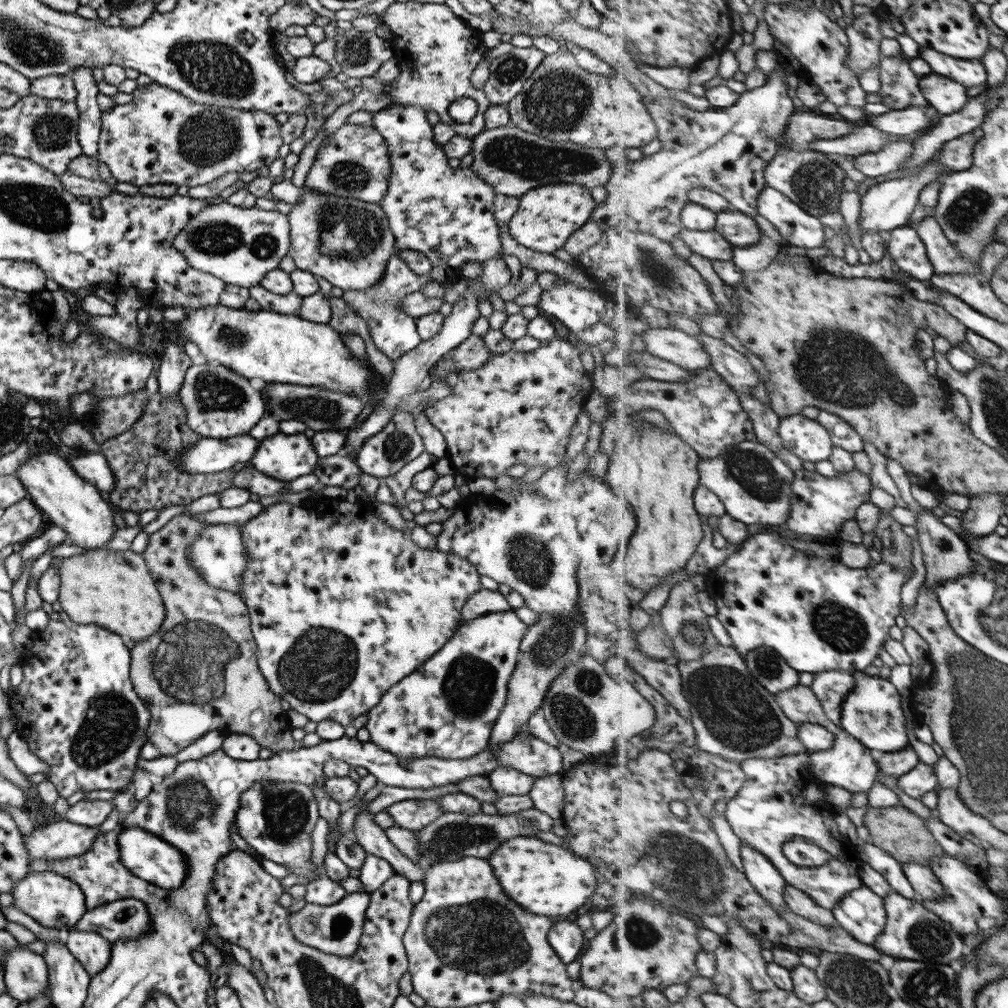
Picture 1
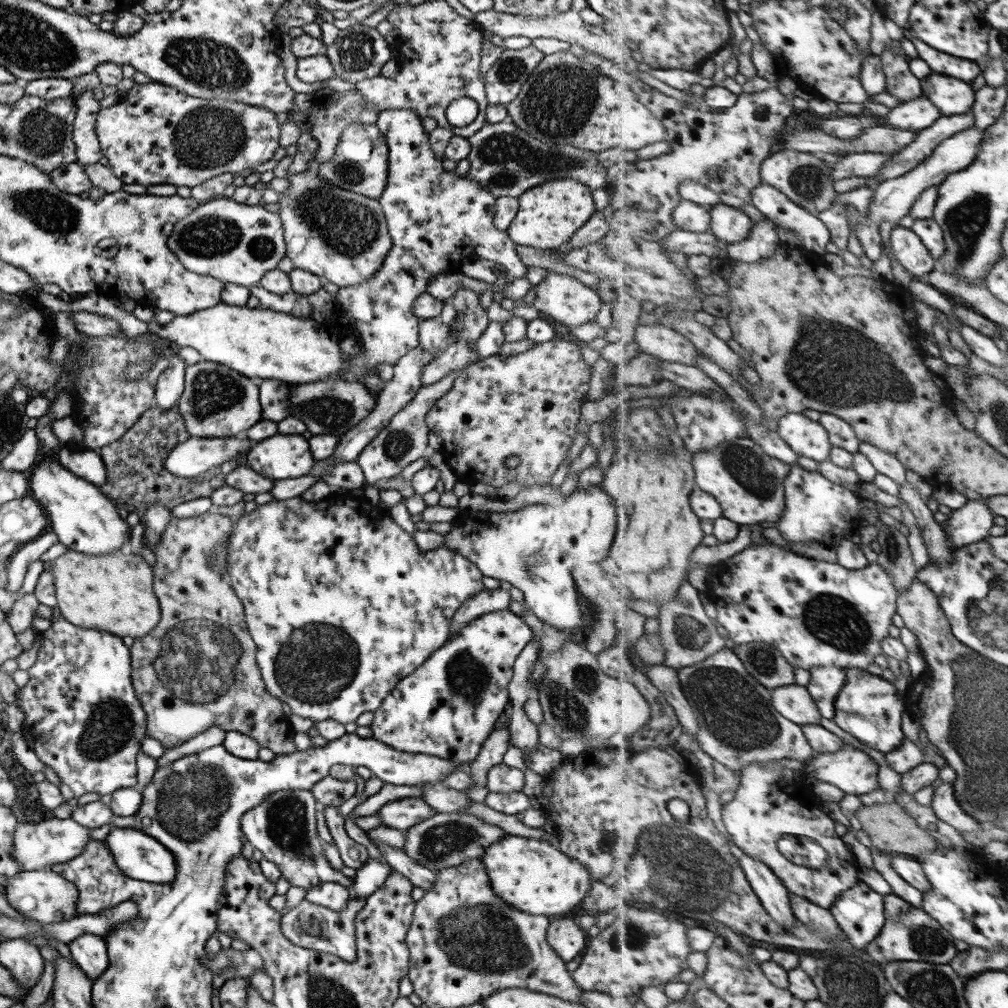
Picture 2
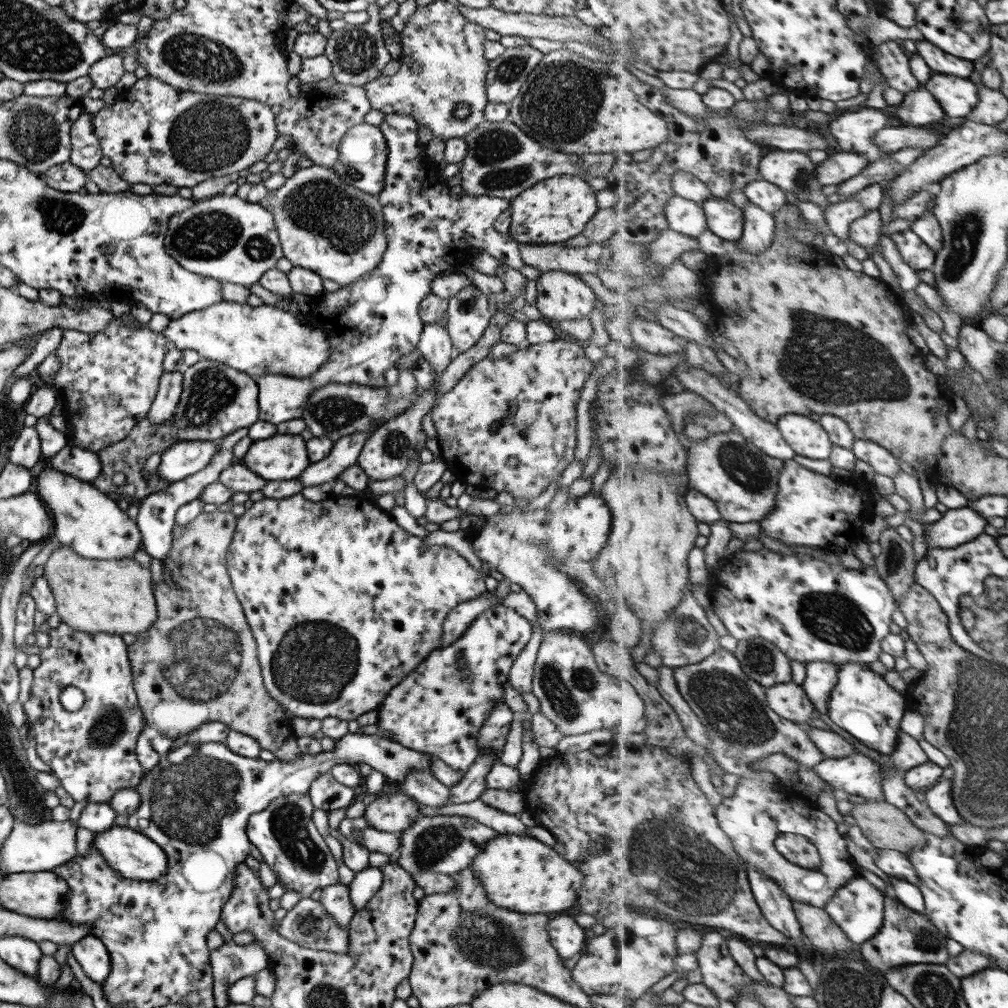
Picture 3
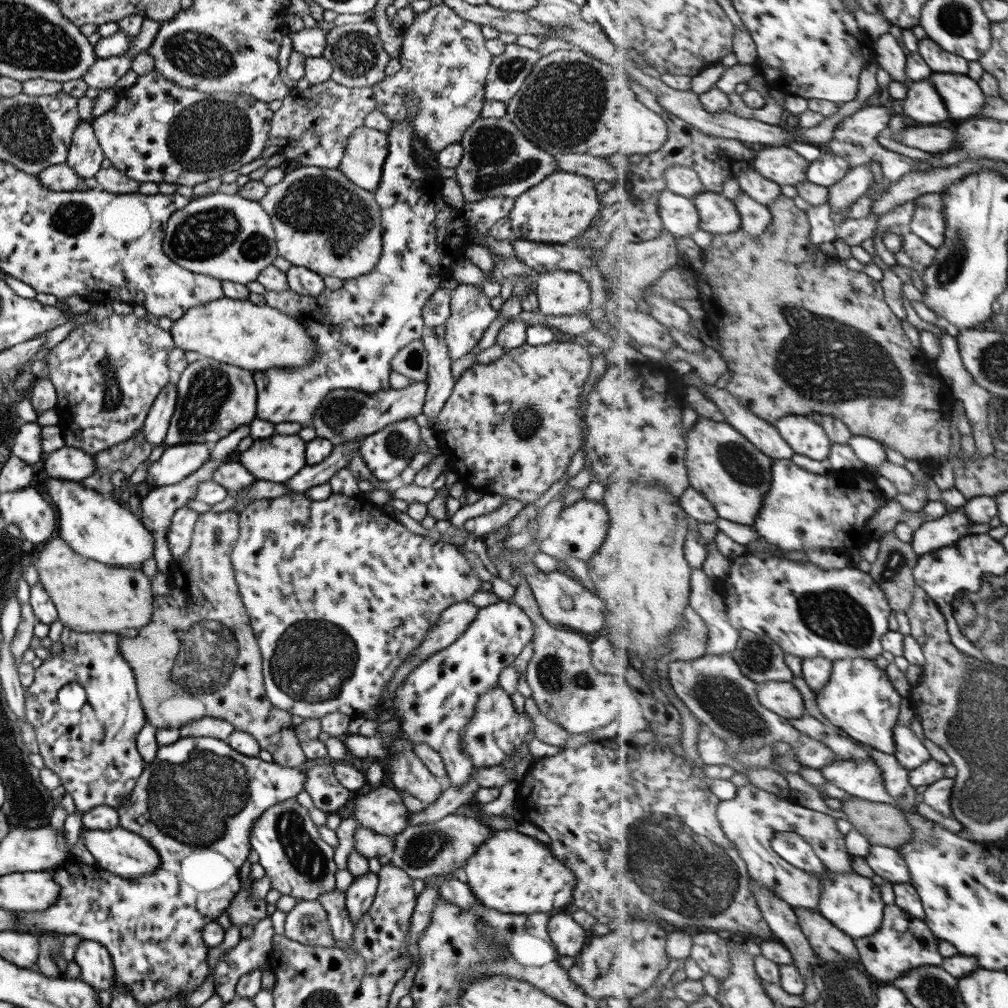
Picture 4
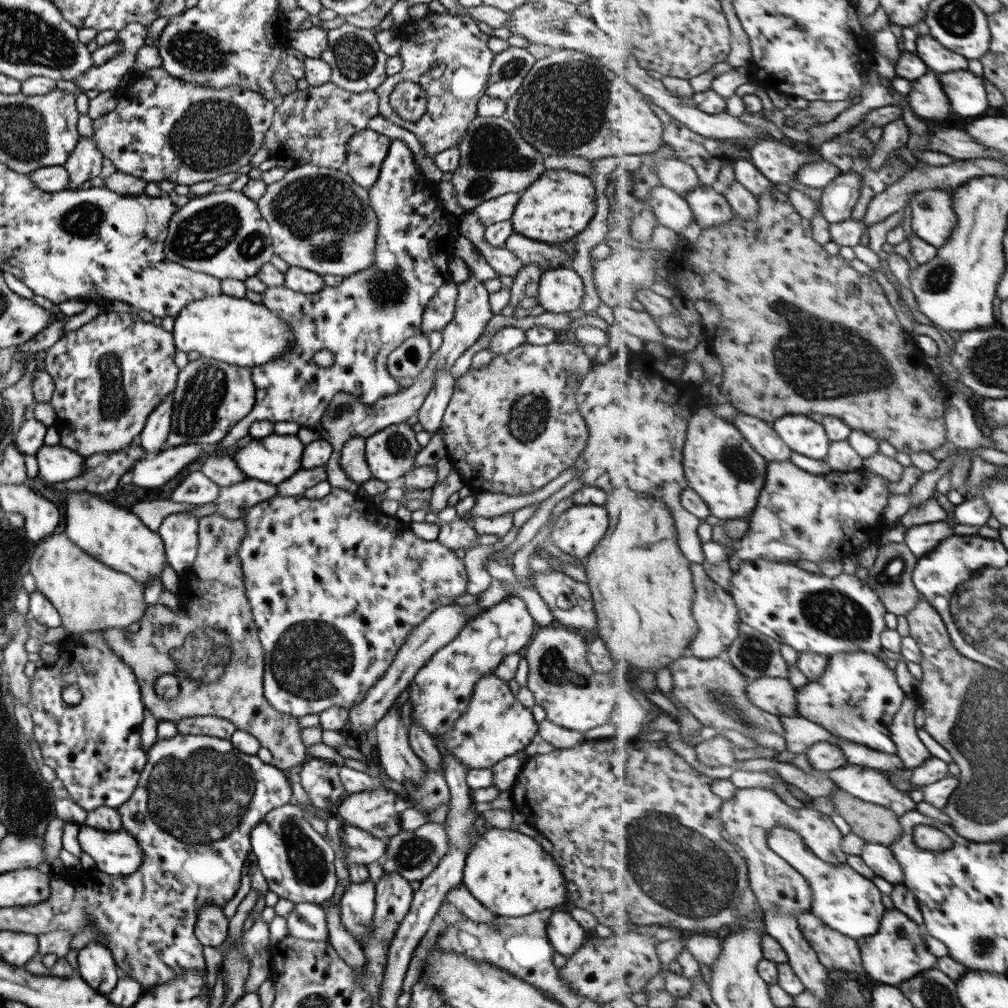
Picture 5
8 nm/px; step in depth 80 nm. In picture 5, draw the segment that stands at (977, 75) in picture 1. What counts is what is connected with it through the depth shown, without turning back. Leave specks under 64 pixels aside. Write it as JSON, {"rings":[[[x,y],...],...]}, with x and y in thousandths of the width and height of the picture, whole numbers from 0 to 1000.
{"rings":[[[924,34],[911,35],[908,54],[918,60],[918,63],[928,71],[943,71],[960,69],[961,60],[948,51],[938,49]]]}

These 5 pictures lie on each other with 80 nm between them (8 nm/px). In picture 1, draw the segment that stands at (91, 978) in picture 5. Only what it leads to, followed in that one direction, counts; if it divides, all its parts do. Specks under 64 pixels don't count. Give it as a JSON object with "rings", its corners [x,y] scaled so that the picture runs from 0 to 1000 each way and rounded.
{"rings":[[[71,923],[63,926],[63,938],[91,969],[104,960],[109,949],[109,935],[99,927]]]}

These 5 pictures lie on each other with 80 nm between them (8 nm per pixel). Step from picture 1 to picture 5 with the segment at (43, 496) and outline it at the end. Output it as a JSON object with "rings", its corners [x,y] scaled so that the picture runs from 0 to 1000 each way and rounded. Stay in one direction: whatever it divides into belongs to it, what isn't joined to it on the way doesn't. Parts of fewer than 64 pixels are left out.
{"rings":[[[68,487],[63,492],[64,502],[64,533],[88,553],[127,569],[140,581],[146,581],[149,571],[159,571],[164,560],[163,542],[155,528],[147,526],[130,507],[103,497],[86,487]]]}

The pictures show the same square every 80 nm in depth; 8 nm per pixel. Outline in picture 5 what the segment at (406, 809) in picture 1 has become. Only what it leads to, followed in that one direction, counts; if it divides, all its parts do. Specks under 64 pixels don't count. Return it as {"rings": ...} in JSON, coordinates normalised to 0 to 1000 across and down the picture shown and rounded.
{"rings":[[[378,780],[369,785],[343,787],[336,794],[333,811],[339,818],[346,818],[383,833],[399,823],[392,805],[394,789]]]}

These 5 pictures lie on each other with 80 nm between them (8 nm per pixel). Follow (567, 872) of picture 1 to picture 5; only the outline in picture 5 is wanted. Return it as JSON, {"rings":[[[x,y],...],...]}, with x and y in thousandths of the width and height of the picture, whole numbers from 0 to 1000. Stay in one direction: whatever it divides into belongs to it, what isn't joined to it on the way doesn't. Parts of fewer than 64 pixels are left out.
{"rings":[[[489,820],[467,838],[461,848],[457,877],[487,906],[514,910],[555,899],[561,893],[562,873],[546,847],[511,822]]]}

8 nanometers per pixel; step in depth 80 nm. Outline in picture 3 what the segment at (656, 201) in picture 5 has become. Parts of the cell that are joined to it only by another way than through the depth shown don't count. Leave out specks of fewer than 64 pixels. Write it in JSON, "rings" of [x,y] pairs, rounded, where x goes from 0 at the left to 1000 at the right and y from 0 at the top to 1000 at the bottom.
{"rings":[[[674,193],[664,199],[661,213],[666,227],[684,234],[695,234],[702,227],[701,213],[695,202]]]}

